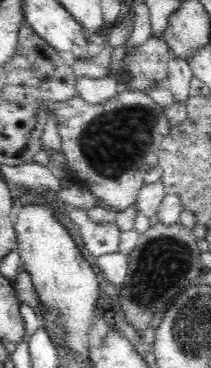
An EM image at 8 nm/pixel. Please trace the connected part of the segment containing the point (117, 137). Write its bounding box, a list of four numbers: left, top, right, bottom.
[36,89,171,212]

